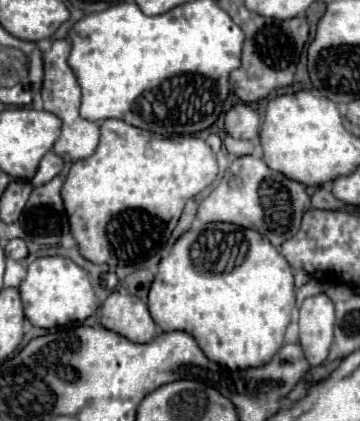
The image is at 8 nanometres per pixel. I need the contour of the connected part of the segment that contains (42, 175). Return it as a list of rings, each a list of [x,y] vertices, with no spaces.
[[[47,152],[39,164],[39,170],[35,174],[35,178],[31,180],[33,186],[41,186],[43,182],[49,182],[51,178],[55,178],[61,170],[63,170],[65,162],[61,156],[57,156],[55,152]]]

